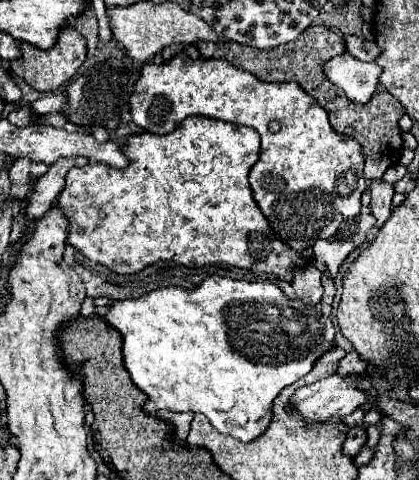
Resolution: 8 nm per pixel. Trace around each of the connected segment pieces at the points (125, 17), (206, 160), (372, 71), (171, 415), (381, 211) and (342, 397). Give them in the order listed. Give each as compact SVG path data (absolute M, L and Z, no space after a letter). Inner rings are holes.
M139 1L129 7L115 7L107 9L107 15L111 19L111 31L113 37L123 43L123 47L129 51L129 55L135 61L149 61L155 57L155 53L163 51L171 43L197 43L197 41L229 41L223 35L217 35L201 17L187 13L177 3L151 3L151 1Z
M189 117L169 135L141 133L129 137L123 151L131 159L131 165L123 171L103 163L87 163L85 167L71 169L67 173L67 185L55 203L69 219L67 243L79 249L87 259L121 275L139 273L159 261L175 261L185 267L191 267L193 261L197 267L227 263L287 277L287 281L293 279L293 269L301 267L295 261L303 259L307 263L311 259L311 249L293 251L273 235L267 217L253 199L247 177L259 159L259 133L255 129L209 117Z
M347 51L329 59L323 65L323 71L327 79L335 83L339 89L343 89L347 99L357 105L369 103L379 85L379 75L381 75L377 63L359 61L351 57L351 53Z
M159 411L157 413L159 419L167 421L173 425L173 435L177 441L185 441L187 435L189 435L189 427L191 427L191 421L193 421L193 415L191 413L175 413L175 411Z
M371 179L369 181L369 195L371 195L371 213L377 219L375 227L381 227L387 217L391 215L391 199L395 195L395 189L391 183L383 179Z
M331 375L295 391L291 405L305 417L307 423L323 421L329 417L345 417L363 403L369 395L357 387L357 377Z

